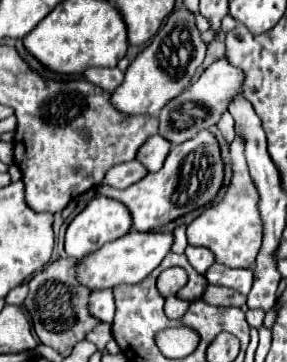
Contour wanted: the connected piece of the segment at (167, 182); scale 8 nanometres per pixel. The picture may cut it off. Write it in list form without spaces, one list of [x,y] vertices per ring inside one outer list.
[[[199,132],[199,136],[187,140],[187,144],[179,144],[171,148],[163,168],[155,174],[147,174],[141,182],[117,190],[111,186],[99,186],[97,194],[103,194],[107,198],[119,200],[127,206],[133,218],[133,228],[139,232],[149,232],[153,228],[159,228],[171,220],[175,220],[181,214],[187,214],[215,198],[215,194],[221,188],[223,180],[223,160],[217,146],[217,140],[207,132]]]

